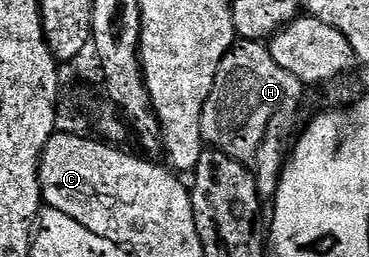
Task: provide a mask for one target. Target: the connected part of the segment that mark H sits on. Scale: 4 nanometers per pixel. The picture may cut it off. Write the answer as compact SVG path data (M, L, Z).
M239 40L227 53L216 71L216 83L204 103L202 112L202 140L211 149L218 149L232 159L236 159L256 179L258 194L264 199L273 199L278 190L278 179L282 175L284 158L288 153L290 132L302 105L304 86L292 71L284 71L276 59L272 59L269 48L257 41Z

